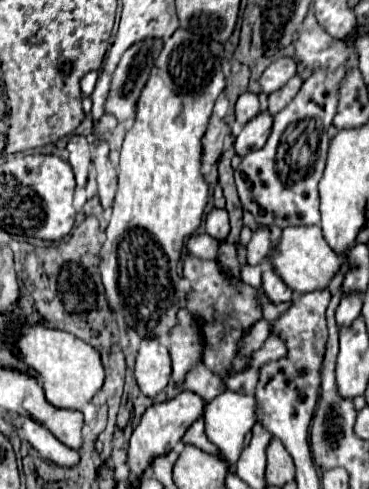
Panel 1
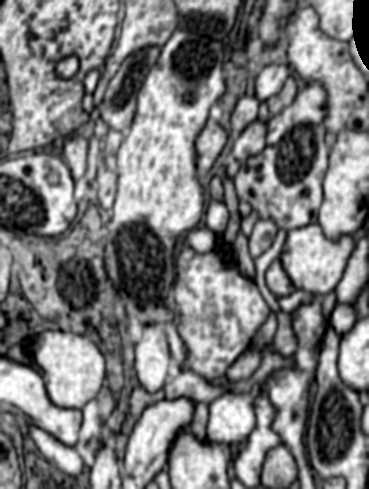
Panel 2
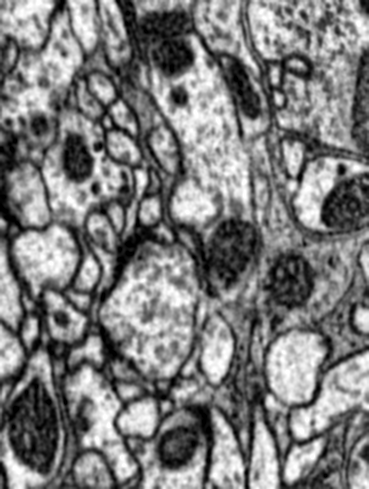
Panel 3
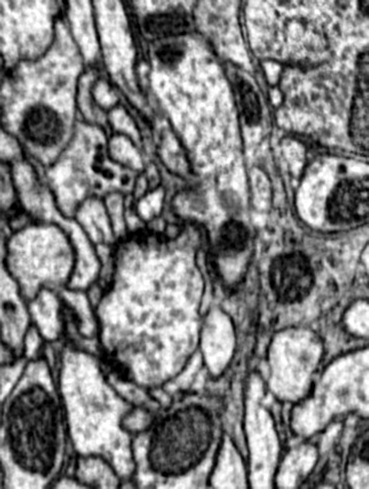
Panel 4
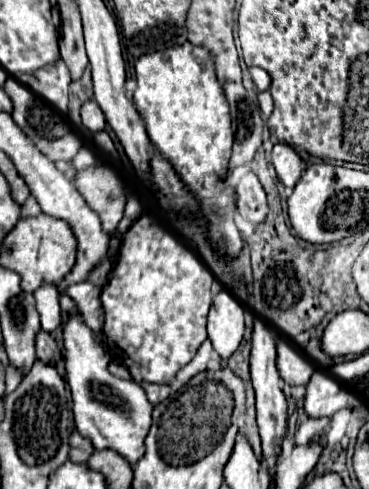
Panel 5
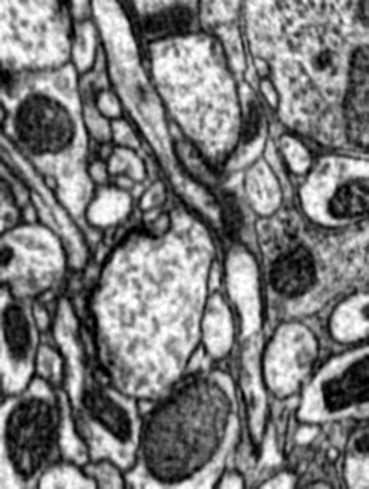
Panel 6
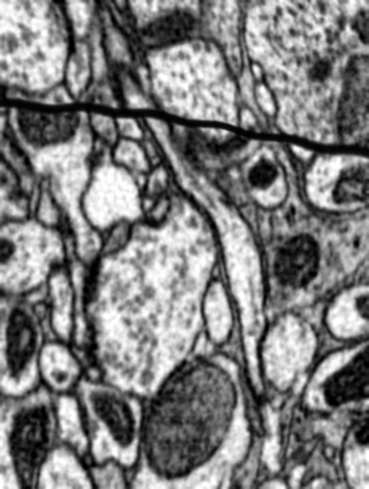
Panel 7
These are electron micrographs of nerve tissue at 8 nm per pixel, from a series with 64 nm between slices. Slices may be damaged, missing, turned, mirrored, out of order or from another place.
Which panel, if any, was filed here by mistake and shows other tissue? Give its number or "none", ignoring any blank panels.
none

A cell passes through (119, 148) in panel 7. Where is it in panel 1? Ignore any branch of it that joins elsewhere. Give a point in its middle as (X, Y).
(253, 136)

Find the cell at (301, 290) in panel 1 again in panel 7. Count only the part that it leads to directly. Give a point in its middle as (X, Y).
(18, 258)

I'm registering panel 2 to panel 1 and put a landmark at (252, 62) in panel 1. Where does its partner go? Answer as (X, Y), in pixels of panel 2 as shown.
(252, 62)

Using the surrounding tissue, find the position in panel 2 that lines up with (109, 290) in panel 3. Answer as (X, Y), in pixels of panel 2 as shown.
(259, 290)

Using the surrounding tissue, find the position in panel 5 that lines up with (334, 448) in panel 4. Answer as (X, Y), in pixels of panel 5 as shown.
(342, 438)

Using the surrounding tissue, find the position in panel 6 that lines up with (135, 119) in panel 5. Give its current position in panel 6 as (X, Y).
(152, 99)

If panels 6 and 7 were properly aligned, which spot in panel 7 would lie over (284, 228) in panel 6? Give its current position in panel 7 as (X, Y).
(286, 219)

